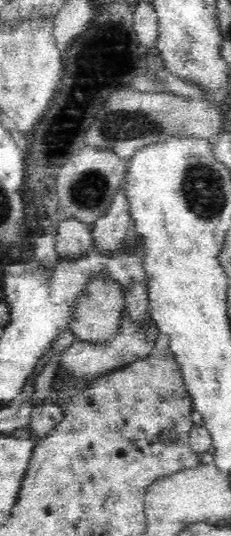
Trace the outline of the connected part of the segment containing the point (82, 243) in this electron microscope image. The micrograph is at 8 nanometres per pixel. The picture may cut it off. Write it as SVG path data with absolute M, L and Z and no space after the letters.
M73 217L59 222L55 248L61 259L74 259L93 249L94 226L74 220Z

